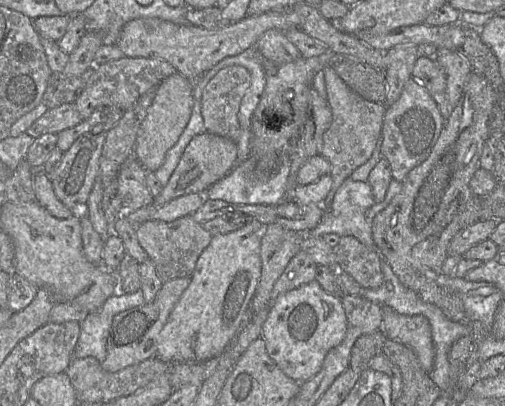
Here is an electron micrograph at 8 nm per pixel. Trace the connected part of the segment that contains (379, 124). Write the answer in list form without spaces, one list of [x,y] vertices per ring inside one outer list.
[[[326,66],[322,71],[327,91],[326,100],[332,112],[332,123],[324,133],[321,144],[321,155],[331,164],[332,187],[321,204],[325,210],[329,210],[338,188],[355,169],[369,160],[379,140],[382,141],[387,106],[385,103],[367,101],[354,93],[331,66]]]

